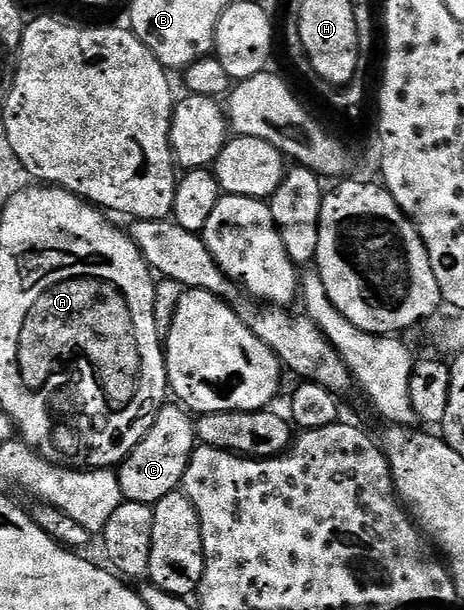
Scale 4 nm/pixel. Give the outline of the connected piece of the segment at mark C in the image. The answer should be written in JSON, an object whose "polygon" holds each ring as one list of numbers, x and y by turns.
{"polygon":[[166,403,157,412,151,431,147,431,144,439,116,470,122,498,135,503,156,505,159,499,163,499,163,495,174,492,180,486,187,471,187,463,197,444,194,418,180,404]]}

